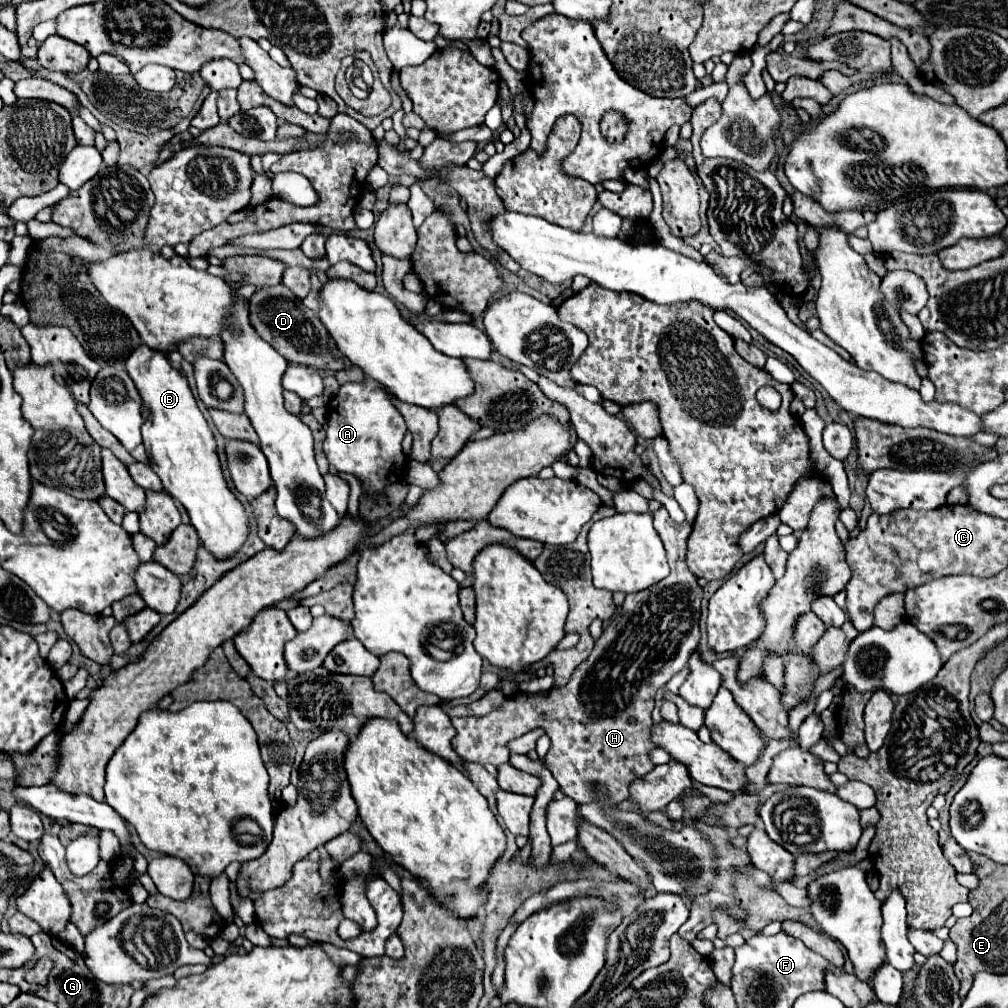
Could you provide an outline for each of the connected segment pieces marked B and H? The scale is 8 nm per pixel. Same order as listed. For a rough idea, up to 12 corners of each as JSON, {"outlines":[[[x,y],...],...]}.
{"outlines":[[[165,351],[125,361],[163,489],[215,557],[247,537],[213,433]],[[653,511],[671,573],[629,593],[563,687],[453,717],[501,765],[541,727],[567,797],[627,799],[655,693],[699,645],[692,523]]]}

